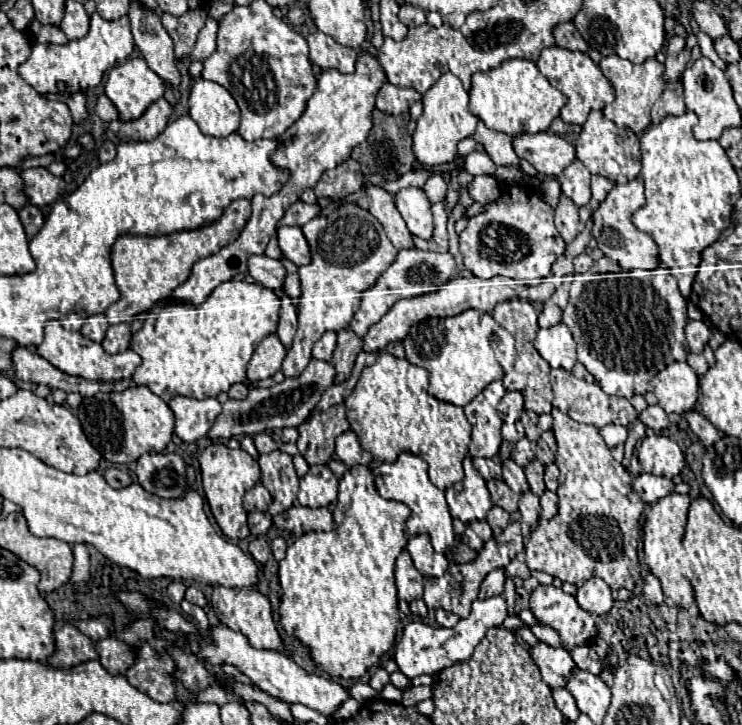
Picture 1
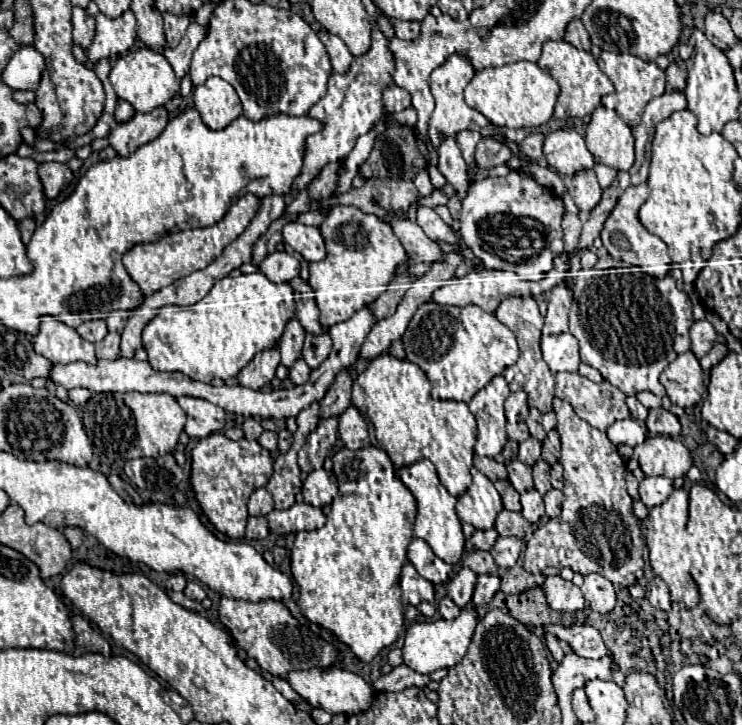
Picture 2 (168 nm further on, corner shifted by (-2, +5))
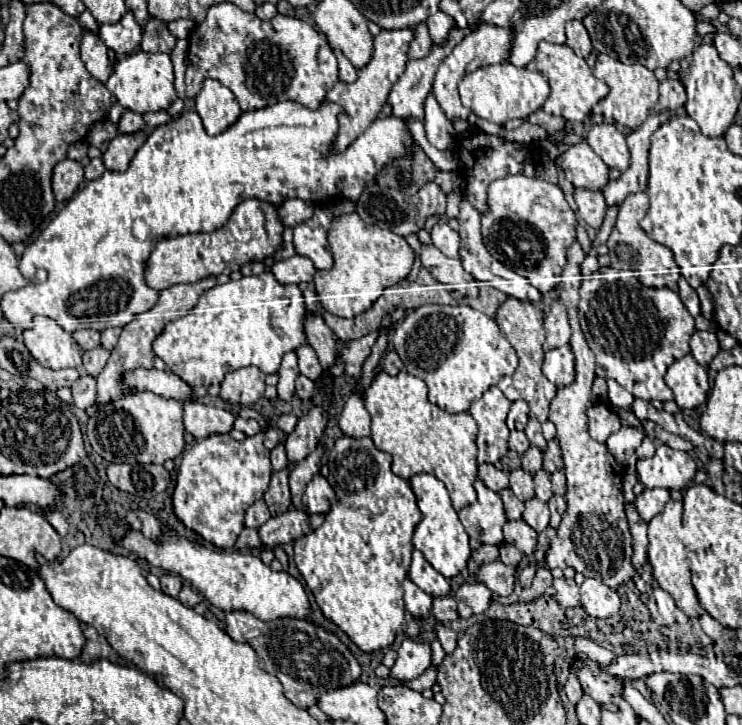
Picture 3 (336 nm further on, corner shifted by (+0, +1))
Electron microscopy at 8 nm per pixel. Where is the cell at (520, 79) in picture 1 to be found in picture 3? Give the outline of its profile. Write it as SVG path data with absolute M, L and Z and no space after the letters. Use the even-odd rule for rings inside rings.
M511 63L479 67L473 73L467 73L459 83L461 103L467 109L471 109L477 117L489 119L499 125L507 123L509 119L529 117L531 113L541 109L543 101L547 99L547 93L549 93L549 85L541 73L529 71L525 67L515 67Z

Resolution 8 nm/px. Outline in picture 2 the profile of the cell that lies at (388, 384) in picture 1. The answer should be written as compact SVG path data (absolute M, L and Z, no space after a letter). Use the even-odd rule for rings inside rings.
M389 353L377 355L353 383L351 405L367 419L371 445L385 451L395 467L429 459L451 495L461 495L471 485L471 459L477 423L465 403L431 397L431 383L423 369Z

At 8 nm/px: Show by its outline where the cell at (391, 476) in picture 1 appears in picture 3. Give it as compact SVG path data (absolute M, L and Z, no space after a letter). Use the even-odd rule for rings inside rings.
M421 473L421 475L415 475L409 483L411 483L413 493L417 495L417 505L423 513L423 519L417 525L415 535L413 535L413 545L417 551L423 553L423 557L433 565L435 571L439 571L441 575L451 579L467 567L467 561L471 557L469 537L467 537L459 517L457 517L457 511L451 505L447 487L435 475Z

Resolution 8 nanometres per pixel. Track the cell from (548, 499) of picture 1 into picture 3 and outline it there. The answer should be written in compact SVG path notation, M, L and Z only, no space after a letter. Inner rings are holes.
M553 496L547 505L549 505L549 511L551 511L551 523L549 525L557 529L561 523L563 511L567 507L566 501L563 496Z

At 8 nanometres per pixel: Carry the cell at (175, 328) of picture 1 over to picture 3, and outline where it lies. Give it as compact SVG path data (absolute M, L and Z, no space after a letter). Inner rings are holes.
M263 271L261 275L241 277L239 281L215 285L209 291L205 291L199 297L199 303L193 307L193 313L173 323L167 323L165 331L155 339L153 351L169 365L169 369L175 375L179 375L185 383L193 387L199 385L209 387L211 383L221 383L229 371L251 365L261 369L265 375L269 375L269 373L277 373L281 365L281 357L285 353L295 351L307 343L303 319L305 319L305 299L299 285L281 285L273 277L273 273Z

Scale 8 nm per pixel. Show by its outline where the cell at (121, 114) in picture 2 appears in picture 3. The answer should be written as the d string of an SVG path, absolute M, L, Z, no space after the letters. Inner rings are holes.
M125 111L121 121L119 121L119 133L137 133L137 131L145 131L147 125L143 121L143 117L139 113L133 111Z

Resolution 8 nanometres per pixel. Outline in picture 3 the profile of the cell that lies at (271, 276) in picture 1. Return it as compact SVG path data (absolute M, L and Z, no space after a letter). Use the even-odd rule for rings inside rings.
M293 255L289 259L283 259L271 267L271 273L279 283L309 283L315 275L315 265L309 257Z

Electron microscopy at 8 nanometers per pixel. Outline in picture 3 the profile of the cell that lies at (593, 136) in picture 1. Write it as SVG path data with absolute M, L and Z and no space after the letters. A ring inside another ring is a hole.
M593 125L593 129L587 133L587 143L605 161L607 167L615 167L619 171L625 171L629 167L629 149L625 135L617 131L615 125Z

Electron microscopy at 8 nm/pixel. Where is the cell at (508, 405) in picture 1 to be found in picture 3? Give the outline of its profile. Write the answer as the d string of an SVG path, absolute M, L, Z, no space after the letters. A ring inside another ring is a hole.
M517 400L511 403L509 413L506 418L506 424L509 431L517 429L524 431L529 419L529 406L524 400Z

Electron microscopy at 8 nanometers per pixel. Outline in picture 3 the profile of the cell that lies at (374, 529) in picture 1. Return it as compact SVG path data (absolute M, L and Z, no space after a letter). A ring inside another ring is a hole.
M339 437L333 451L329 453L327 465L327 481L335 489L339 503L331 507L319 529L313 529L295 541L295 565L315 595L323 615L339 625L359 649L371 653L375 649L389 647L395 641L395 633L403 627L405 605L401 583L407 579L413 553L411 539L417 523L421 521L421 513L409 481L397 477L391 471L391 457L379 451L371 437Z

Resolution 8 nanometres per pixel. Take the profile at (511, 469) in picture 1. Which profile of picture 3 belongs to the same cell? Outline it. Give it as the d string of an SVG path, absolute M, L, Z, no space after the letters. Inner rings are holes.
M515 469L515 471L511 471L509 477L511 477L511 491L521 501L527 501L527 499L533 499L535 497L535 485L533 485L531 473L527 473L523 469Z

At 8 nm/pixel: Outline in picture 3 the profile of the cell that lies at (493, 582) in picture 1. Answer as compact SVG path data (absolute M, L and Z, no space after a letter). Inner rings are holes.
M463 583L455 593L457 611L461 617L485 613L491 605L491 591L483 583Z

